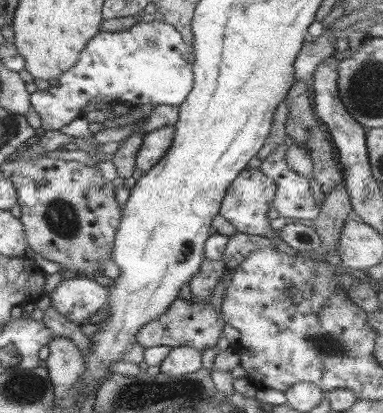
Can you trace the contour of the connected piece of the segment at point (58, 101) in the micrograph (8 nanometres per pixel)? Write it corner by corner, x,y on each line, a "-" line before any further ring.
138,22
121,32
99,32
79,56
79,61
64,71
47,90
30,95
31,109
43,122
42,128
57,131
81,117
81,109
93,97
113,97
113,101
130,101
143,105
181,105
194,84
194,49
167,22

